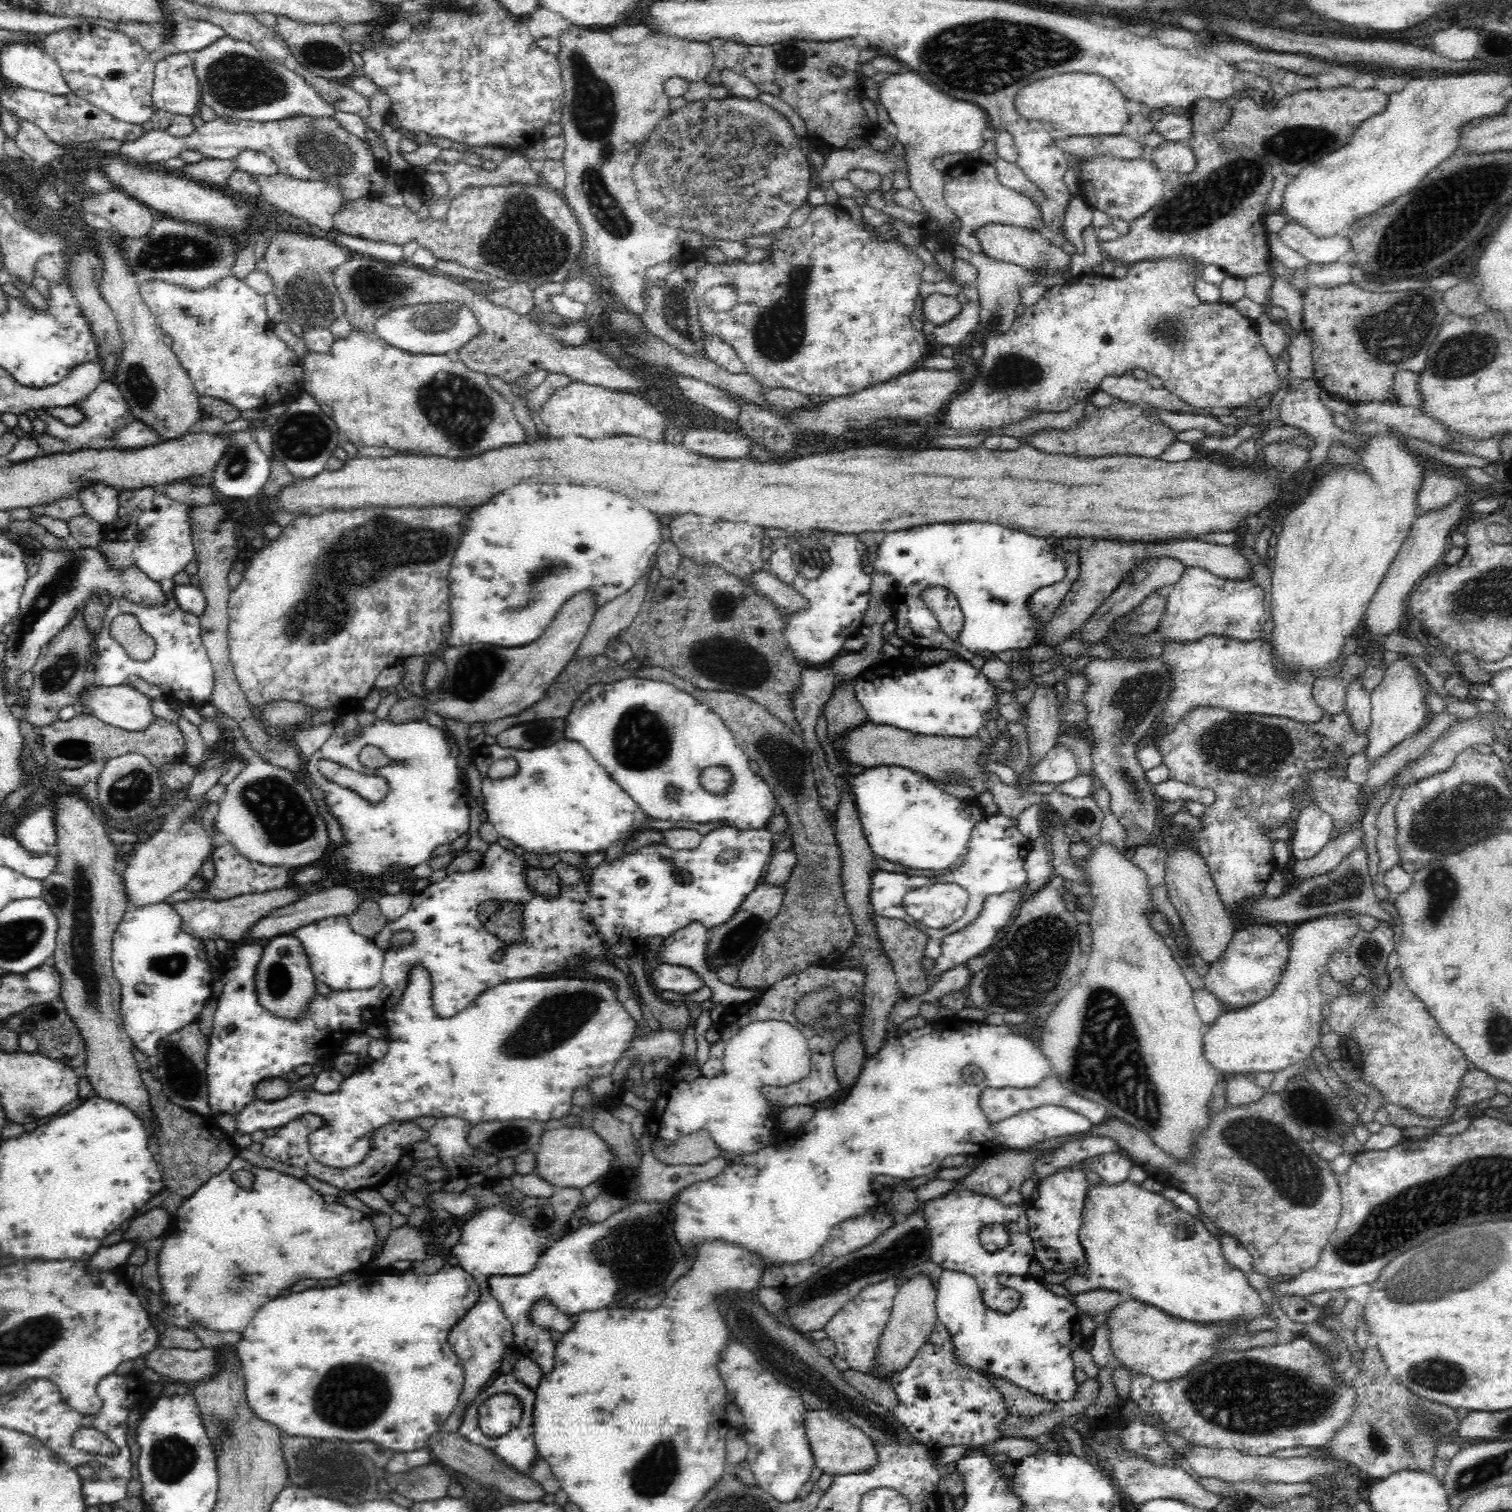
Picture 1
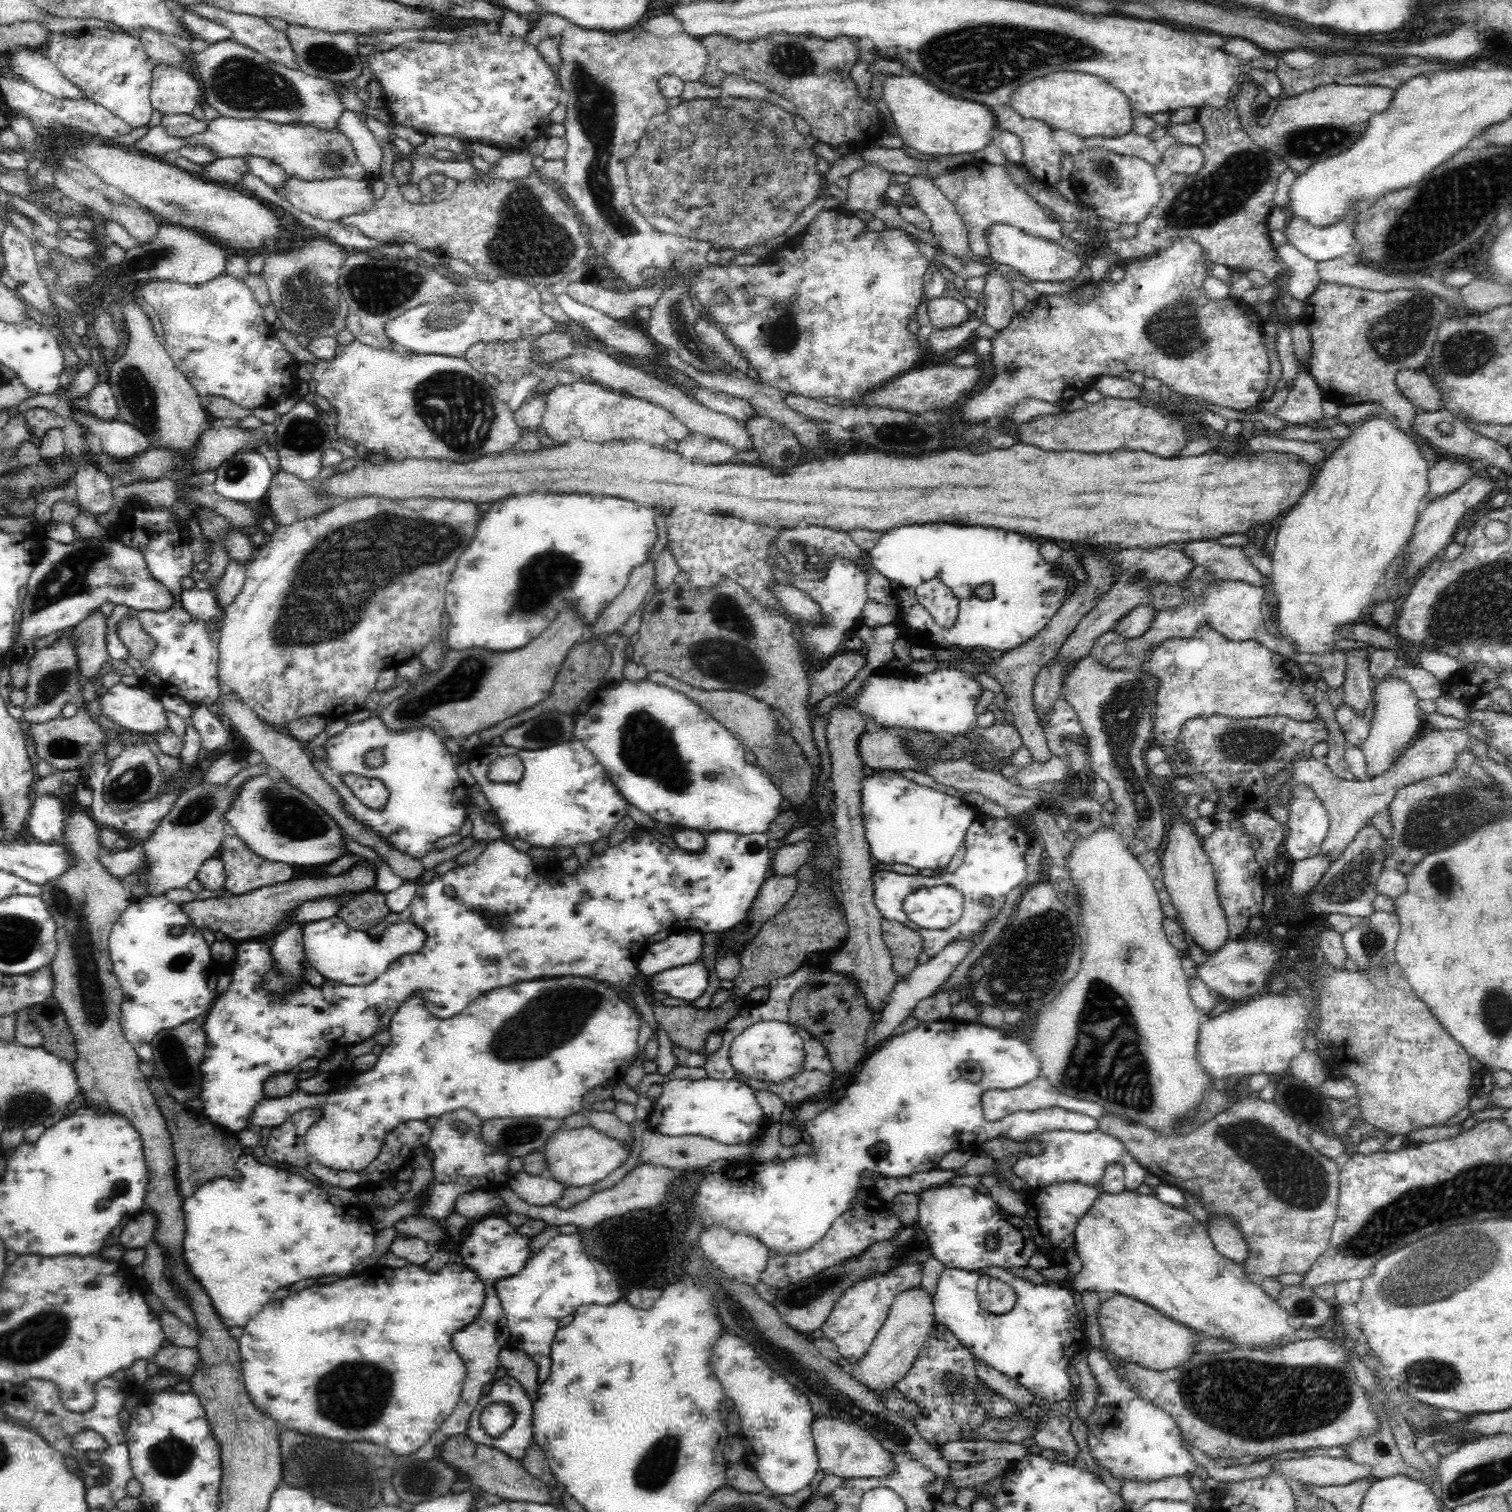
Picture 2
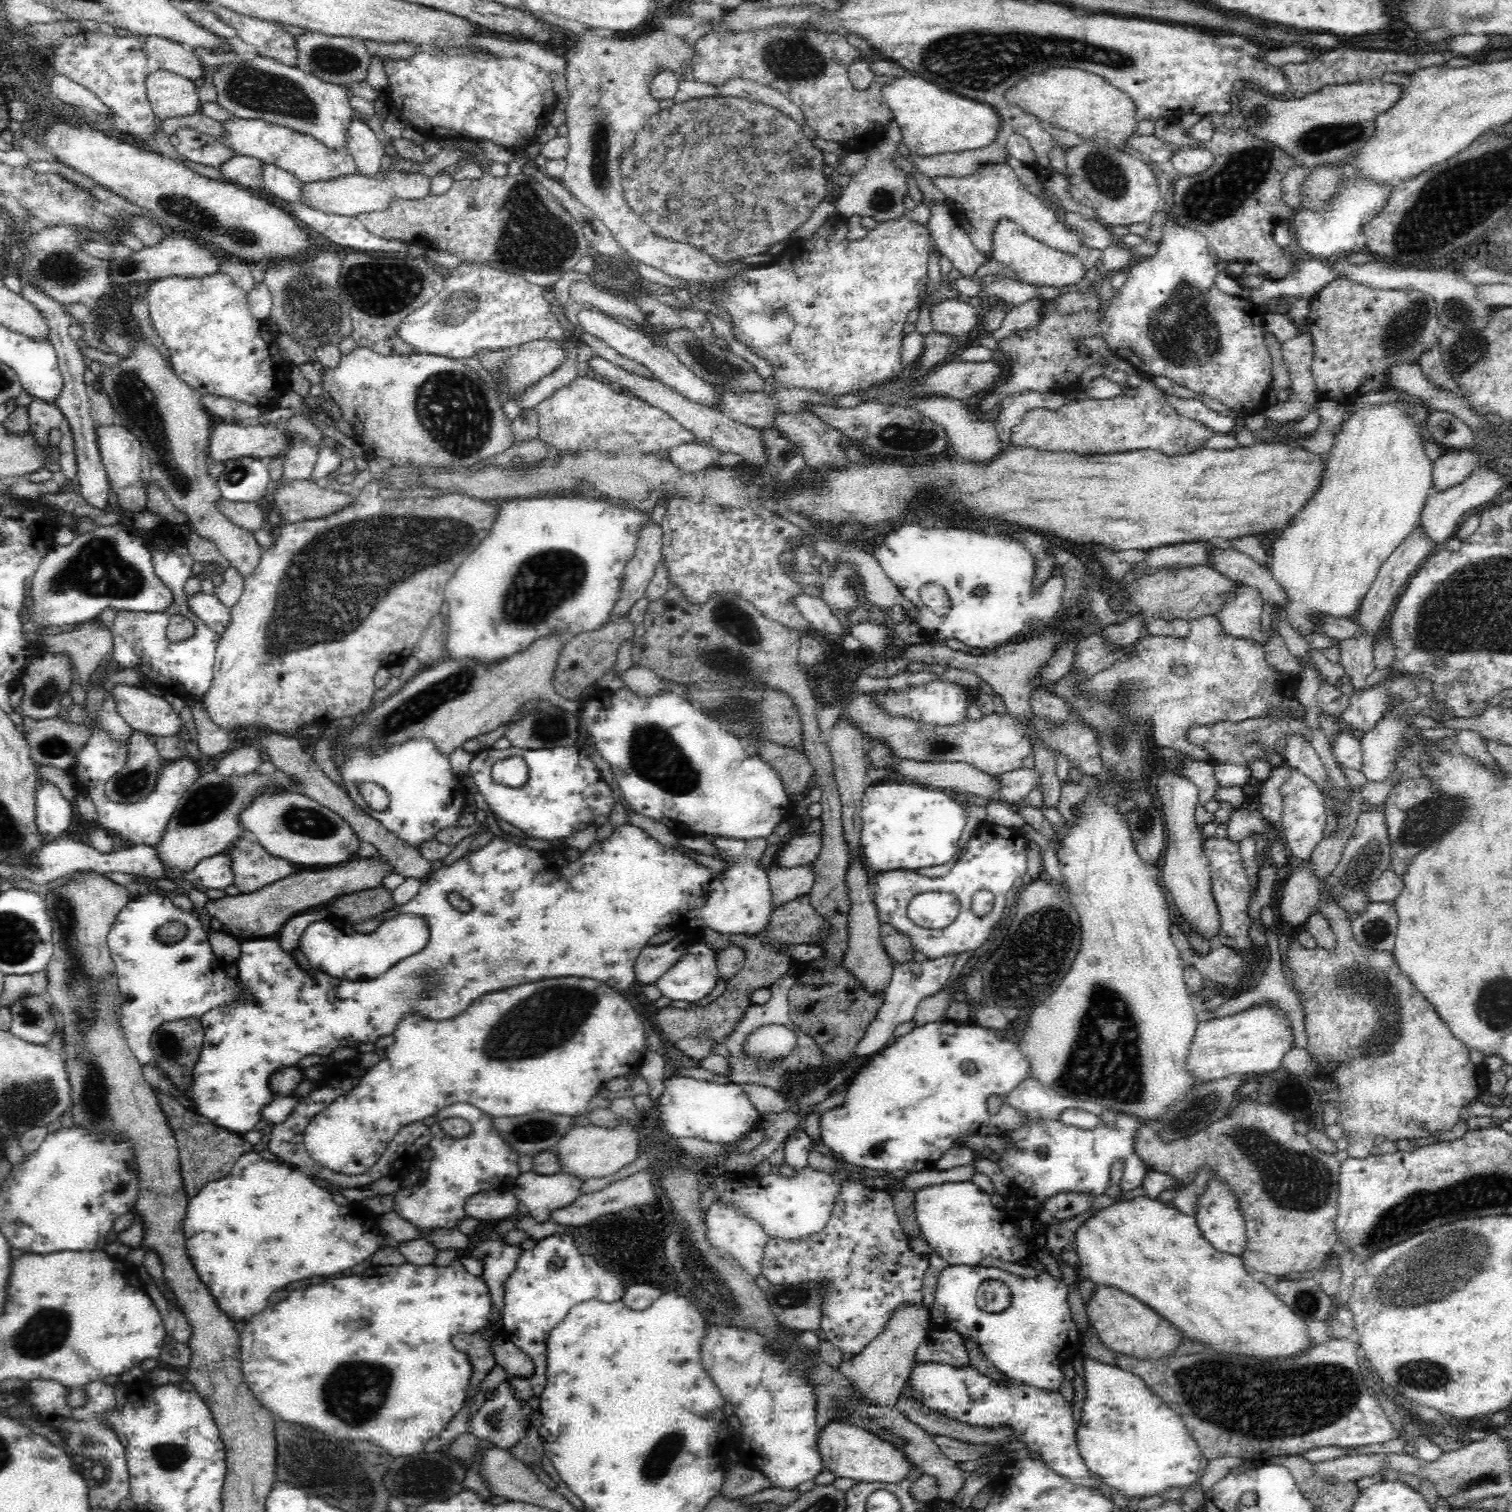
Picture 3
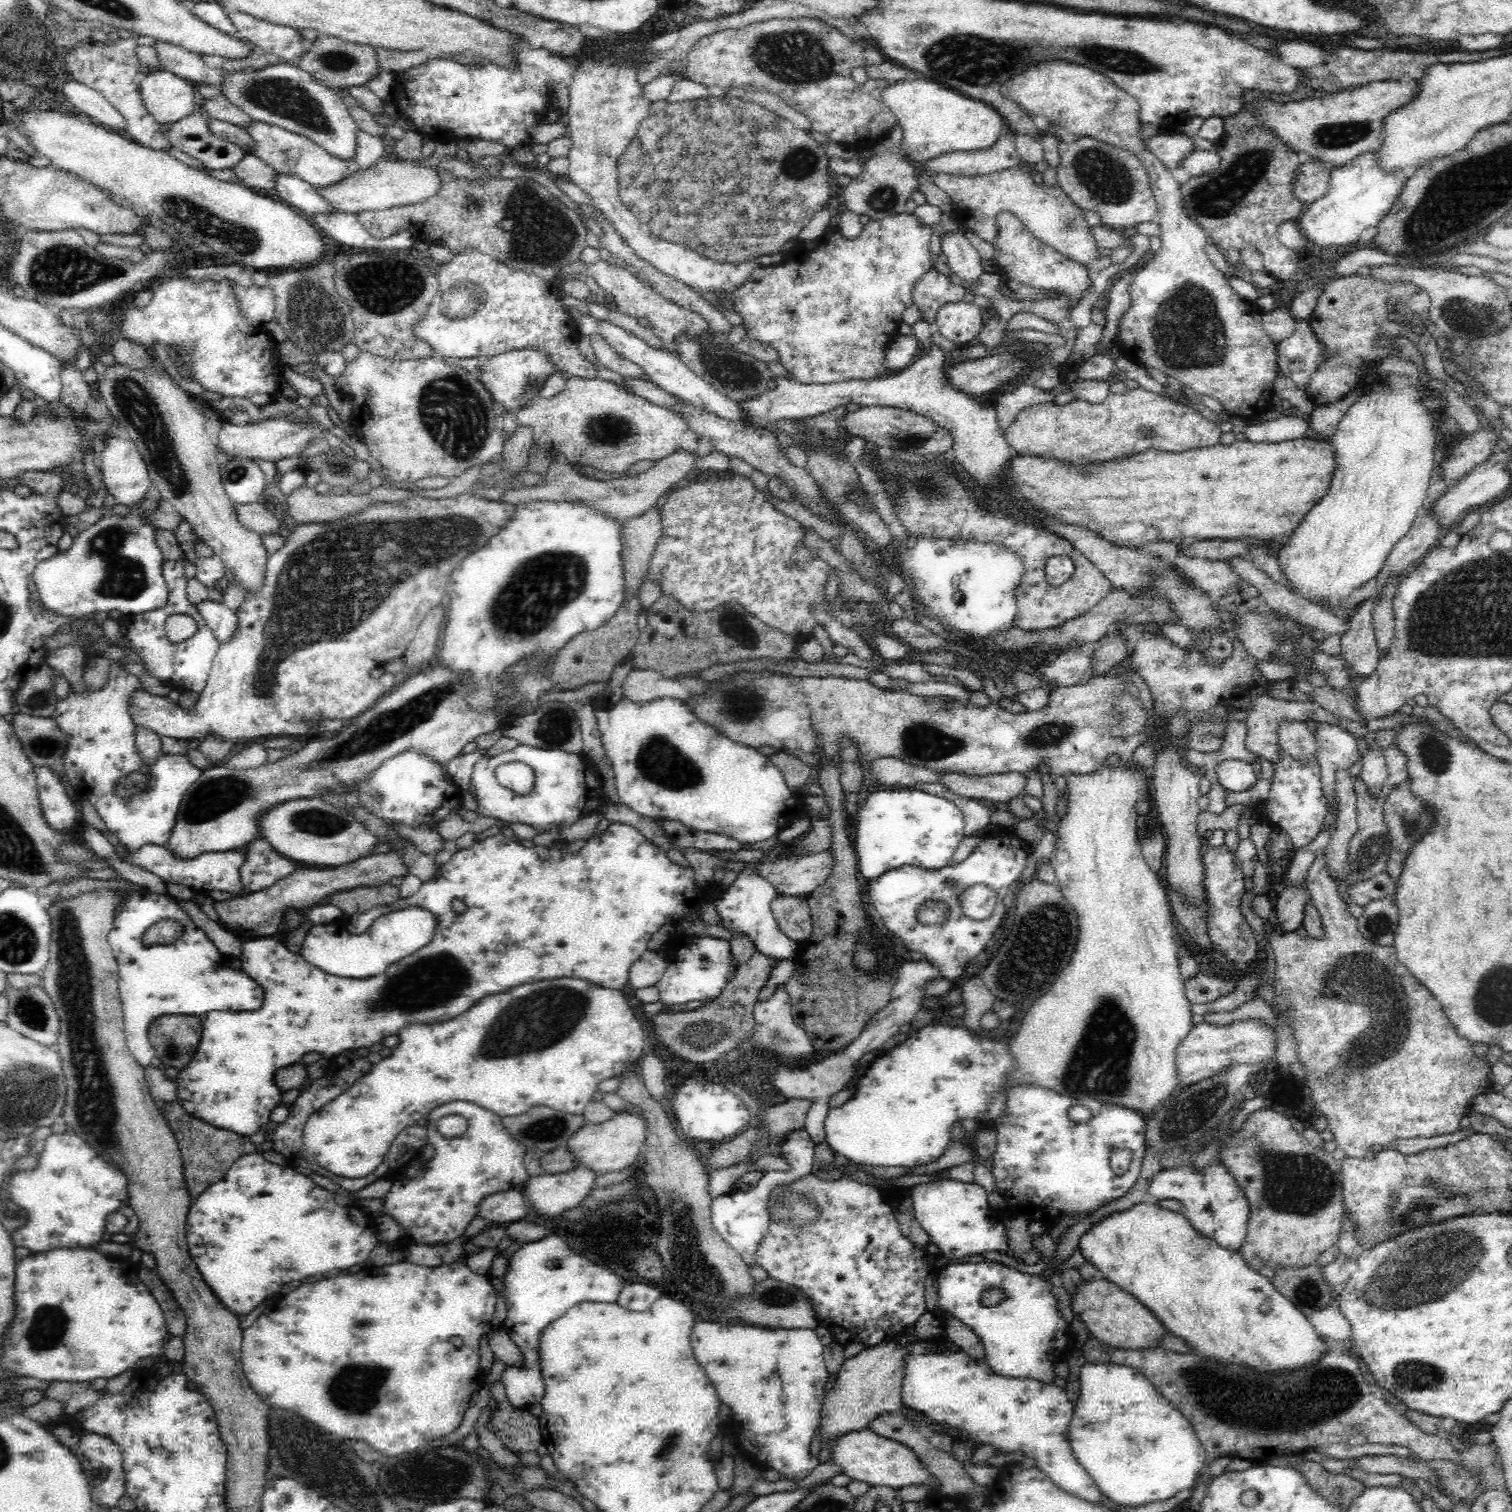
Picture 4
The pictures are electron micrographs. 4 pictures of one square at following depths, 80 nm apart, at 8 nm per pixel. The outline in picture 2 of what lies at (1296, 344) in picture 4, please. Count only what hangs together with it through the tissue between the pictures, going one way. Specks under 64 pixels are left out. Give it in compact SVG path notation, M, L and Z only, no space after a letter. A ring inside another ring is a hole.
M1299 372L1290 385L1292 387L1286 402L1275 415L1286 424L1309 426L1314 431L1331 430L1330 427L1322 425L1323 420L1328 416L1323 411L1324 396L1314 377L1305 372Z

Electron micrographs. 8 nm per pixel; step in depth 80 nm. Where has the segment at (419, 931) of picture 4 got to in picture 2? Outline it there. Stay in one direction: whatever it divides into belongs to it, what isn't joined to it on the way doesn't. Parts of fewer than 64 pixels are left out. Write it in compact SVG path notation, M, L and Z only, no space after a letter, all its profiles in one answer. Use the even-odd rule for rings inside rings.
M338 916L324 922L308 923L303 928L306 963L318 971L326 981L346 986L366 986L374 982L388 968L388 964L406 954L419 952L425 942L422 929L412 923L389 926L385 938L378 942L365 932L352 930Z

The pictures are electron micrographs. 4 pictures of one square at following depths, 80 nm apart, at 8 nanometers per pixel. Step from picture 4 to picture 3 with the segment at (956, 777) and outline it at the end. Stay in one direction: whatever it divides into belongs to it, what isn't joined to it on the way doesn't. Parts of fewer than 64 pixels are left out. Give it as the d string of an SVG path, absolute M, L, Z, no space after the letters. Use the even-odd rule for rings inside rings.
M1018 768L999 775L999 794L1004 803L1016 803L1040 786L1040 775L1035 768Z

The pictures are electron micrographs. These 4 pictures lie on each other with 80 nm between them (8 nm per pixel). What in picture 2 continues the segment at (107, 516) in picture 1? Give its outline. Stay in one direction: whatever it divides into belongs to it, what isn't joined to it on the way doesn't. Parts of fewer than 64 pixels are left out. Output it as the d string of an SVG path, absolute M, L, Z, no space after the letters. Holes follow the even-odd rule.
M97 466L80 468L76 478L77 501L82 511L88 511L94 518L108 514L114 505L112 488L114 480L99 472Z

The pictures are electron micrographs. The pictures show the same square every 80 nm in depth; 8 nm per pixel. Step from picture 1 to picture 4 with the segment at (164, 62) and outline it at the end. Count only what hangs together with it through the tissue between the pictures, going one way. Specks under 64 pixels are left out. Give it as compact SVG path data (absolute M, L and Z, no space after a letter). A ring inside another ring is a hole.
M168 71L144 74L138 89L145 108L161 125L178 122L197 107L190 81Z

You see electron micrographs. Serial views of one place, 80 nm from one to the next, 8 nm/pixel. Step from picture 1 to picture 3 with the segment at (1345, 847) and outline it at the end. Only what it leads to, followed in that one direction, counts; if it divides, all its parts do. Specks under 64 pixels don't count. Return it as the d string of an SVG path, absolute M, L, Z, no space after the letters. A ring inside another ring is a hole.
M1300 859L1297 862L1280 900L1279 912L1285 918L1286 929L1302 924L1316 910L1321 890L1320 879L1312 869L1312 862Z

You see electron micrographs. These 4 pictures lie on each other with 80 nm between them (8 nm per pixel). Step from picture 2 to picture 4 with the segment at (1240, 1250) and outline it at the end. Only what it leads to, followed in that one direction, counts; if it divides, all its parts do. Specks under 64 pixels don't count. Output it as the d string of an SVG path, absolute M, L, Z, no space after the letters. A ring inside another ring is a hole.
M1208 1166L1204 1172L1194 1168L1172 1168L1160 1170L1148 1184L1148 1194L1156 1200L1180 1200L1186 1218L1204 1237L1211 1238L1218 1246L1231 1251L1239 1251L1248 1232L1248 1199L1235 1178L1228 1174L1225 1166Z

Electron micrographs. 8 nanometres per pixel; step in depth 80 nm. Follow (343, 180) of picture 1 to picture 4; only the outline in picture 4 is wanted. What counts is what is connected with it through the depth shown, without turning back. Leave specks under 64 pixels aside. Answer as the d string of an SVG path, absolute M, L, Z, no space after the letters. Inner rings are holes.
M252 121L245 126L238 127L246 129L252 137L252 144L244 152L256 155L265 164L272 166L277 174L296 175L315 188L318 186L326 188L335 185L358 170L354 160L342 161L341 158L330 154L307 136L290 132L285 128L258 121Z

